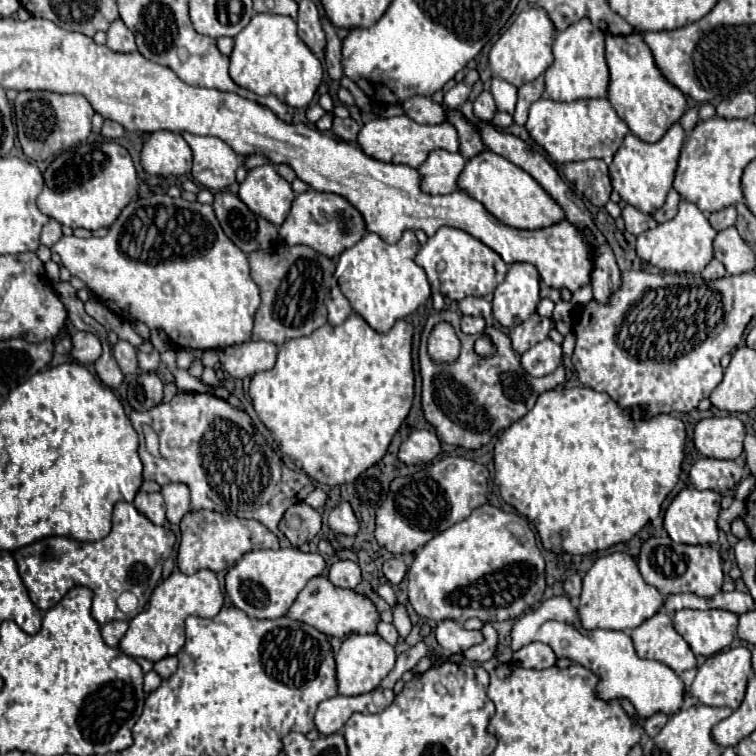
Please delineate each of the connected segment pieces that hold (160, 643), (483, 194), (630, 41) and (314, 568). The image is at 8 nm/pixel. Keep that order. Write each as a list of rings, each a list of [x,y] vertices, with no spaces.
[[[201,569],[193,575],[175,571],[153,589],[147,609],[129,621],[129,629],[119,641],[119,649],[129,657],[135,659],[143,657],[153,663],[161,661],[163,657],[177,655],[185,643],[185,619],[189,615],[215,617],[221,605],[223,605],[223,593],[213,571]]]
[[[487,149],[465,163],[465,169],[457,179],[457,185],[467,195],[481,201],[487,207],[487,211],[491,211],[499,221],[507,223],[509,227],[535,229],[547,227],[547,223],[555,223],[555,219],[563,219],[561,207],[543,191],[543,187],[527,171]]]
[[[641,33],[631,35],[607,35],[605,37],[605,57],[611,73],[609,81],[609,103],[617,111],[617,115],[627,123],[633,135],[647,143],[659,141],[671,123],[679,121],[685,111],[687,99],[685,95],[667,79],[663,79],[661,71],[653,63],[651,49],[643,41]]]
[[[295,547],[277,551],[249,551],[245,553],[225,575],[225,591],[233,605],[255,619],[279,619],[287,613],[297,593],[305,583],[321,575],[325,569],[325,559],[319,553],[305,553]]]

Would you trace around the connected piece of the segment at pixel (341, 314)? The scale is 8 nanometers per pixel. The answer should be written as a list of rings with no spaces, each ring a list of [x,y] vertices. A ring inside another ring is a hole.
[[[333,287],[331,289],[331,295],[329,295],[329,301],[327,301],[327,311],[329,311],[329,323],[343,323],[349,315],[351,315],[351,305],[349,301],[345,299],[345,295],[339,291],[339,287]]]

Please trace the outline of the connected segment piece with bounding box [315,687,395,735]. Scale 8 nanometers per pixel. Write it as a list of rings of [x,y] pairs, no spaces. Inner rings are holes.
[[[381,687],[355,697],[335,695],[319,703],[315,713],[315,727],[321,735],[333,735],[345,725],[345,721],[353,713],[381,713],[385,707],[393,703],[393,699],[395,699],[393,689],[381,689]],[[375,695],[381,695],[381,701],[375,701],[377,699]]]

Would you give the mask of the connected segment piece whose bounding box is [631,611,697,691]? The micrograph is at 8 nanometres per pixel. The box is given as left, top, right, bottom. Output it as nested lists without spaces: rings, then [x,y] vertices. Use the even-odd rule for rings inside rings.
[[[657,611],[653,617],[635,627],[631,631],[631,639],[641,659],[655,659],[669,665],[675,673],[682,673],[679,676],[685,689],[690,689],[697,672],[696,668],[693,669],[697,659],[685,639],[675,631],[673,621],[663,611]]]

